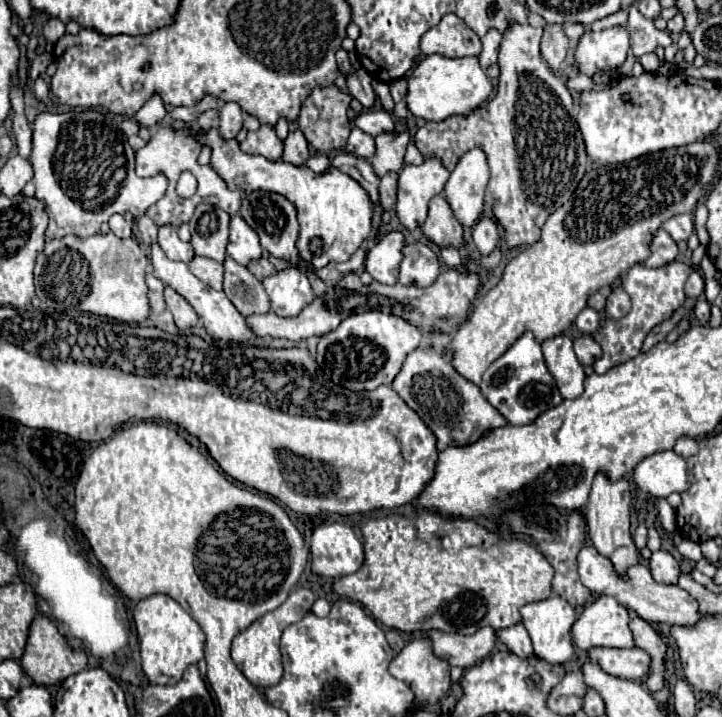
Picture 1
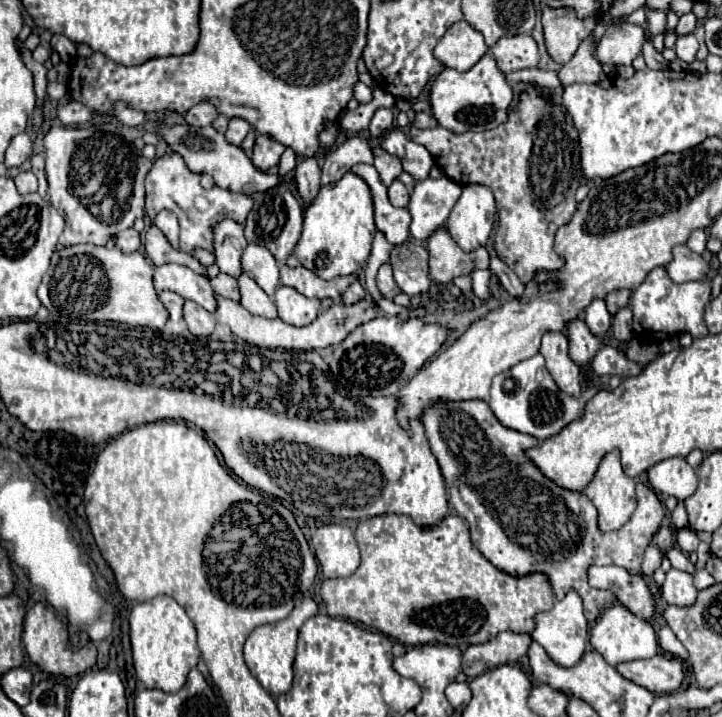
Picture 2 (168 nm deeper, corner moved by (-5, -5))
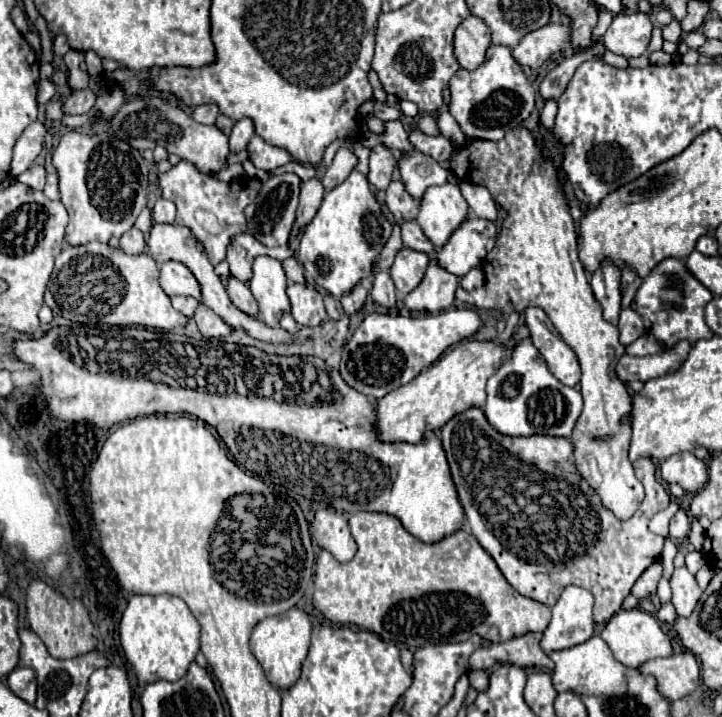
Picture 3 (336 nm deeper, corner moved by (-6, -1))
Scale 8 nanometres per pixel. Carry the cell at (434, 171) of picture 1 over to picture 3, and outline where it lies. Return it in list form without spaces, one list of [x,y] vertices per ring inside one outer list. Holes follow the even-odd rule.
[[[444,183],[436,187],[428,187],[424,199],[420,201],[418,225],[424,235],[432,241],[434,247],[442,247],[450,233],[466,219],[468,203],[460,193],[456,183]]]

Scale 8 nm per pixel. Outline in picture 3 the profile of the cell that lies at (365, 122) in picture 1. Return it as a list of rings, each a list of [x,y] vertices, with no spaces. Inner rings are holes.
[[[418,149],[402,153],[402,157],[398,159],[398,169],[402,173],[406,191],[418,201],[430,185],[442,185],[448,179],[448,171],[430,155],[420,153]]]

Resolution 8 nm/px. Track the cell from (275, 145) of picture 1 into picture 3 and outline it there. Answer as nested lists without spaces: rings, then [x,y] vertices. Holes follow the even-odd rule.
[[[254,135],[252,141],[248,143],[248,153],[250,153],[250,161],[264,171],[274,171],[280,165],[286,165],[290,161],[288,151],[284,151],[282,147],[274,147],[270,143],[266,143],[260,135]]]

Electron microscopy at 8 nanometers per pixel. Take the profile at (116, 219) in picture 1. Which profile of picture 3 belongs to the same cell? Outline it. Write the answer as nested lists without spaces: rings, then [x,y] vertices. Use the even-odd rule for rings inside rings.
[[[132,227],[130,231],[126,231],[122,237],[120,237],[120,249],[128,255],[138,255],[138,253],[144,253],[146,249],[146,243],[144,243],[144,235],[140,229]]]

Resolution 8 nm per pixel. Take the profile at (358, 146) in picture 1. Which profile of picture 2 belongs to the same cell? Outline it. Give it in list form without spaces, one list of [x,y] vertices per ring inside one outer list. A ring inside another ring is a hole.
[[[351,137],[345,139],[339,147],[335,147],[323,165],[323,175],[321,175],[321,183],[329,185],[339,181],[345,173],[351,171],[353,165],[357,163],[373,163],[373,153],[371,147],[367,143],[367,139],[363,137]]]

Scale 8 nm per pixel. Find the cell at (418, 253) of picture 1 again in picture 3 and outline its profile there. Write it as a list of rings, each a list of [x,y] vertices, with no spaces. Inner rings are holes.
[[[404,247],[396,253],[396,259],[390,267],[390,277],[400,291],[400,295],[408,295],[412,289],[420,285],[424,279],[426,267],[428,267],[430,257],[424,255],[422,251],[412,251],[410,247]]]

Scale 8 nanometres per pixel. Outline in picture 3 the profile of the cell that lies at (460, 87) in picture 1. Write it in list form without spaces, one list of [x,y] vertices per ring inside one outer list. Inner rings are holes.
[[[490,45],[484,63],[474,69],[458,69],[450,79],[450,103],[448,111],[458,121],[462,133],[470,139],[498,141],[506,131],[524,123],[534,109],[534,89],[526,79],[522,67],[512,59],[508,47]],[[492,95],[492,99],[490,99]]]

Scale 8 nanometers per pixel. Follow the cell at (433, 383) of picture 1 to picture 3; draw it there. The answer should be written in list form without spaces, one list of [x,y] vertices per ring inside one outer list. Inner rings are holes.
[[[472,407],[452,417],[440,429],[440,437],[470,531],[478,539],[478,543],[492,555],[502,575],[518,593],[540,603],[554,605],[566,585],[584,587],[594,595],[594,621],[598,625],[604,625],[616,611],[620,611],[624,597],[630,593],[642,571],[660,557],[664,537],[650,533],[648,521],[654,513],[668,507],[670,495],[656,479],[652,459],[644,457],[633,463],[635,475],[644,486],[645,504],[641,511],[634,513],[634,519],[618,521],[602,507],[600,497],[582,479],[574,463],[570,463],[570,439],[548,435],[500,435],[488,423],[488,419],[484,419],[484,411],[480,407]]]

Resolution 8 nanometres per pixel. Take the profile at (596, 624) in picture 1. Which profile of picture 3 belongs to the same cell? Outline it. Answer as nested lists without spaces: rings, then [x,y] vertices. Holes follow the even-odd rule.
[[[620,609],[604,625],[604,629],[600,631],[600,637],[610,647],[614,659],[620,661],[620,663],[624,663],[626,667],[638,667],[640,663],[644,663],[648,659],[672,655],[672,645],[670,645],[668,635],[660,629],[656,617],[650,615],[650,613],[646,613],[646,611],[642,611],[642,609],[630,609],[630,611]]]

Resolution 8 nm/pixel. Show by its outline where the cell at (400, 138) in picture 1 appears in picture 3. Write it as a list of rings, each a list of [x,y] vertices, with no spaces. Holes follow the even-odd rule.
[[[376,145],[370,153],[370,173],[368,173],[368,181],[378,187],[378,189],[386,189],[388,183],[392,181],[392,171],[396,167],[396,159],[392,155],[392,151],[384,145]]]

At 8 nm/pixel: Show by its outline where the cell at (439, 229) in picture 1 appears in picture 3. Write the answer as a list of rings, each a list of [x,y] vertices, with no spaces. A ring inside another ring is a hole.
[[[432,257],[422,283],[404,299],[404,307],[426,313],[444,311],[454,303],[454,291],[458,283],[460,279],[456,279],[456,275],[448,275],[448,271],[436,263],[436,257]]]

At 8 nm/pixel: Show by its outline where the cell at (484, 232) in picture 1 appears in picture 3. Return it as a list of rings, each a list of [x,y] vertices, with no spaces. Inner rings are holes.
[[[526,307],[524,321],[530,329],[534,347],[544,355],[548,369],[560,383],[574,387],[580,381],[580,365],[574,351],[564,343],[560,333],[552,327],[552,321],[540,307]]]

